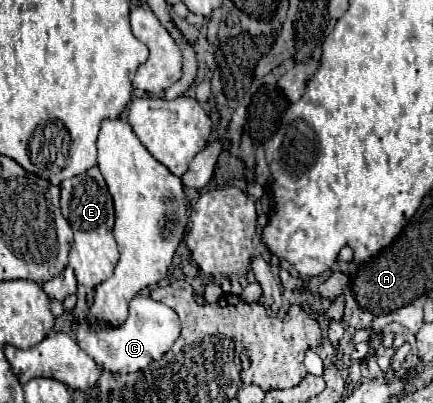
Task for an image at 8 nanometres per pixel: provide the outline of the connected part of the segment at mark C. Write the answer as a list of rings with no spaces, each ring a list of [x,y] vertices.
[[[136,295],[130,303],[130,315],[120,327],[92,327],[84,319],[76,323],[78,345],[110,373],[127,374],[146,369],[152,361],[170,351],[180,335],[178,315],[164,303],[148,295]]]

